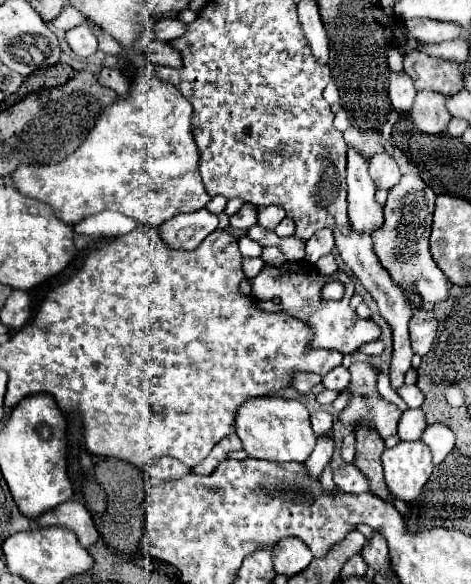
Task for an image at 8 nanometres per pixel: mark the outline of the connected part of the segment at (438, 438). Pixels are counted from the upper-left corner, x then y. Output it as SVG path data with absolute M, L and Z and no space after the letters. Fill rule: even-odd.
M435 423L425 429L425 433L421 435L421 441L431 449L433 465L439 465L451 453L453 443L455 443L455 435L449 427Z

